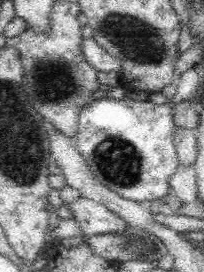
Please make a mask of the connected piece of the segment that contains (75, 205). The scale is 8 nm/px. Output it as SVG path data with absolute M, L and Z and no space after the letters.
M82 196L69 205L84 235L125 234L127 223L106 206Z

